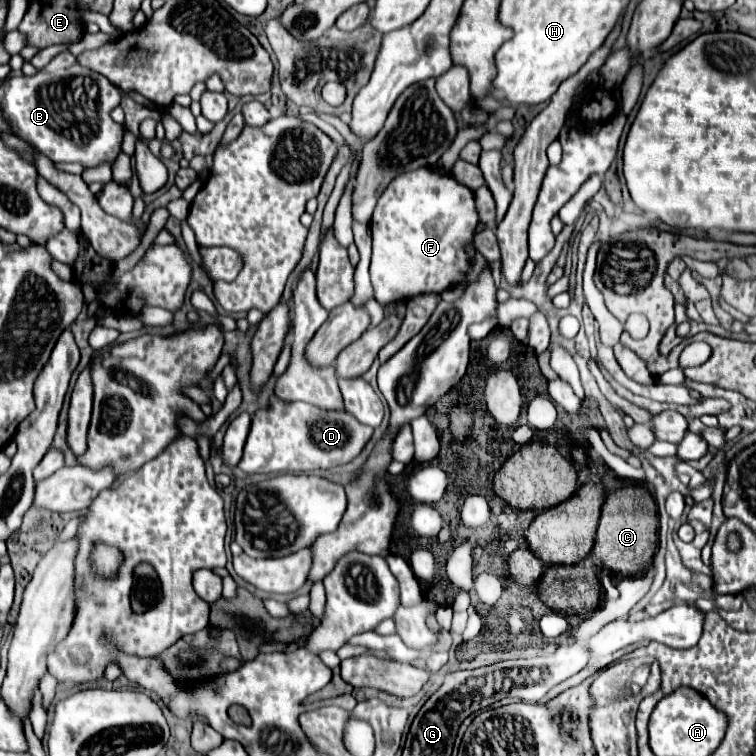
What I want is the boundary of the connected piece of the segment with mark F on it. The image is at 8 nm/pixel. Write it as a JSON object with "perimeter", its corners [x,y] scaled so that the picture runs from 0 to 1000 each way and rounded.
{"perimeter":[[[557,221],[536,231],[525,231],[504,258],[493,290],[493,340],[491,374],[496,396],[517,403],[560,388],[586,388],[610,369],[626,372],[626,364],[642,353],[642,343],[631,335],[626,348],[615,343],[615,321],[628,311],[631,279],[626,253],[604,242],[594,229]]]}

